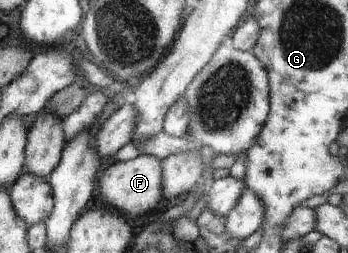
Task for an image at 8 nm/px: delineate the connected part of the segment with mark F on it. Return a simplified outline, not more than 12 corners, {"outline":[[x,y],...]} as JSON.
{"outline":[[142,154],[98,179],[104,201],[128,218],[164,199],[161,161]]}

